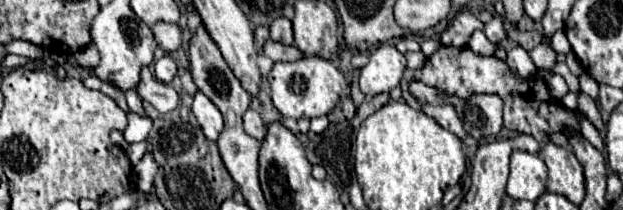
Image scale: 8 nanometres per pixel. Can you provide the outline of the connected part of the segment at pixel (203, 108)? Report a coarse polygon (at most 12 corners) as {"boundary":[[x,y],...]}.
{"boundary":[[201,91],[193,115],[205,137],[217,141],[223,131],[221,111]]}

